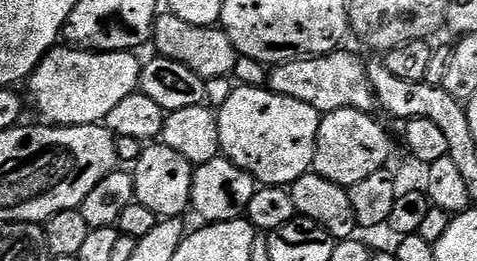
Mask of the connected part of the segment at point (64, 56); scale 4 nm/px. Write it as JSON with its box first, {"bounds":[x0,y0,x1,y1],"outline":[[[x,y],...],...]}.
{"bounds":[26,44,141,126],"outline":[[[67,44],[48,51],[27,79],[26,87],[32,93],[45,123],[54,126],[94,126],[103,123],[106,116],[126,96],[137,93],[140,85],[141,59],[123,50],[78,50]]]}

